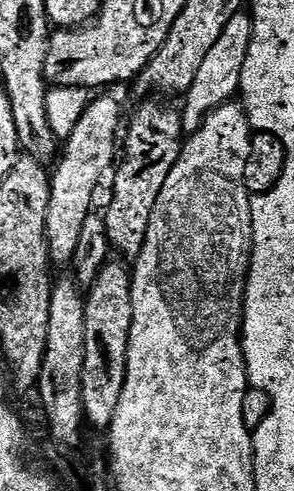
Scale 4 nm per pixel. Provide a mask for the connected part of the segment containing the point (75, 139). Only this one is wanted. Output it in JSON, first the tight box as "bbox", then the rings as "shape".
{"bbox":[47,98,123,267],"shape":[[[99,98],[96,102],[94,99],[81,116],[81,120],[77,120],[77,128],[73,128],[73,132],[65,139],[61,157],[54,167],[56,170],[51,174],[51,199],[47,213],[47,243],[52,263],[56,267],[70,267],[74,263],[81,228],[93,212],[91,201],[95,198],[95,189],[98,188],[103,173],[112,169],[121,146],[119,117],[122,114],[123,110],[119,107],[117,99]]]}

